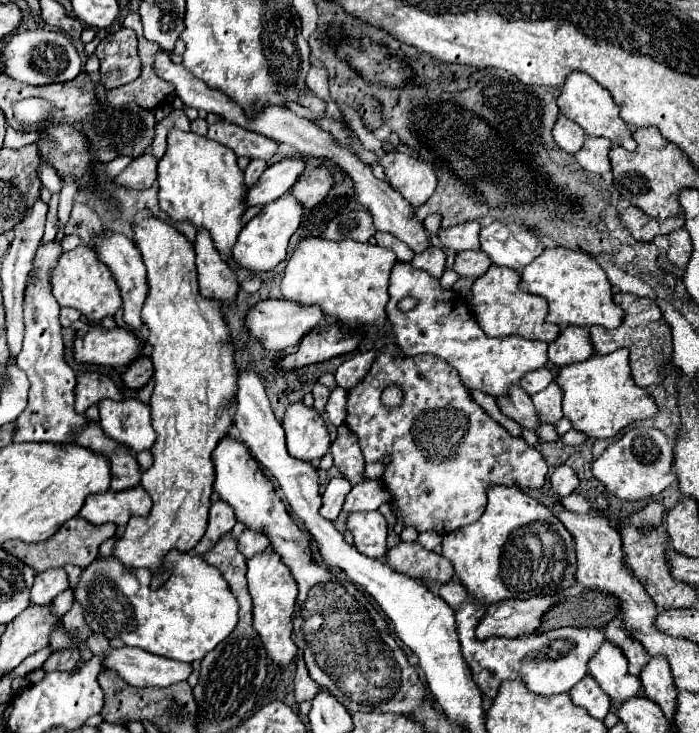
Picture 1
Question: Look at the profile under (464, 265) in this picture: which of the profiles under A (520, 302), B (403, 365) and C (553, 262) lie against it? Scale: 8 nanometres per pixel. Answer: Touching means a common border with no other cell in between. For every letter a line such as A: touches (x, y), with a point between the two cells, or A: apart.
A: touches (483, 273)
B: apart
C: apart

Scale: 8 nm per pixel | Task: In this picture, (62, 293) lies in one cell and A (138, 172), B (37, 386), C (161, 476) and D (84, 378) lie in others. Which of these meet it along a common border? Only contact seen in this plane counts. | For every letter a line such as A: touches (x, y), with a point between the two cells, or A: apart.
A: apart
B: touches (50, 282)
C: touches (110, 270)
D: apart

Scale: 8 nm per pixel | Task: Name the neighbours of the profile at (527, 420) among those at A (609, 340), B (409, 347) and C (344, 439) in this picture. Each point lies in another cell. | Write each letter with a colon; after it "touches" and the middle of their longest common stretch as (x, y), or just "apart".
A: apart
B: touches (508, 391)
C: apart

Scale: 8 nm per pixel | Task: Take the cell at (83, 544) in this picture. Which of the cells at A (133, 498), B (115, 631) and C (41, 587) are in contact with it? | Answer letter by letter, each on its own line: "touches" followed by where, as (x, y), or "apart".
A: touches (100, 523)
B: touches (90, 563)
C: touches (50, 569)

